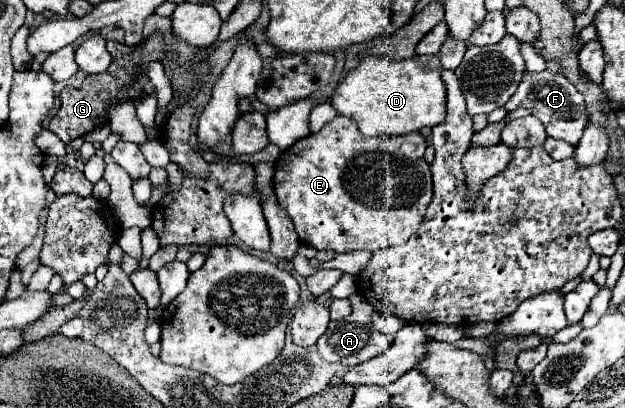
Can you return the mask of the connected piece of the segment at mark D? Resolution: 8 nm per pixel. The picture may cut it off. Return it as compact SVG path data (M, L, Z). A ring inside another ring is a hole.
M370 55L342 79L332 95L332 105L340 115L354 119L368 137L396 137L420 131L422 127L434 127L446 119L442 71L444 67L436 55L414 55L402 61Z

